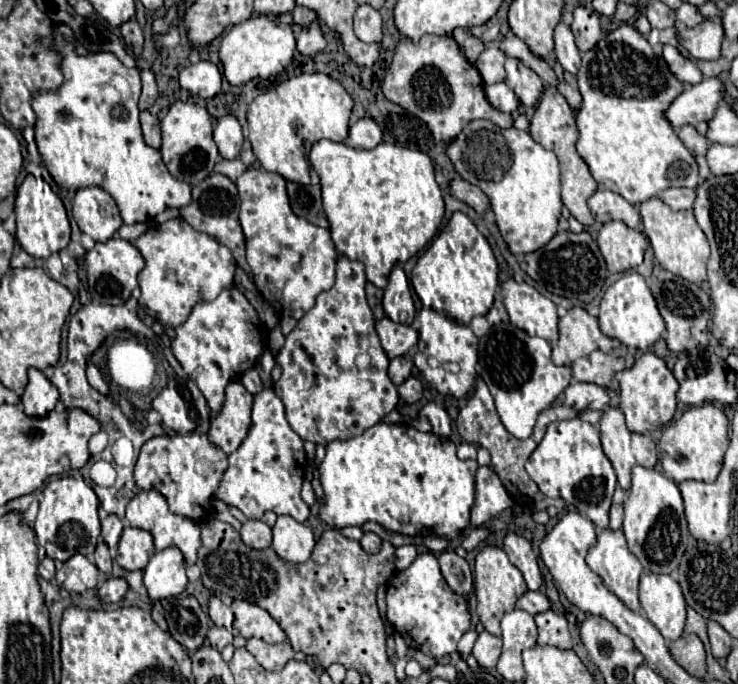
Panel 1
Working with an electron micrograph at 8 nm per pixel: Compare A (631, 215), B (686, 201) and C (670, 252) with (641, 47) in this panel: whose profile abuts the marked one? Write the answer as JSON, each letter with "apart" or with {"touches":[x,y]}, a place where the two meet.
{"A":{"touches":[619,194]},"B":{"touches":[676,187]},"C":{"touches":[647,199]}}

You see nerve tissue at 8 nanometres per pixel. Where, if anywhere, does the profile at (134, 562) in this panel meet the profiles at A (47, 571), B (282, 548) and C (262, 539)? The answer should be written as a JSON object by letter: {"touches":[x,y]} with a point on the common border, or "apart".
{"A":"apart","B":"apart","C":"apart"}

